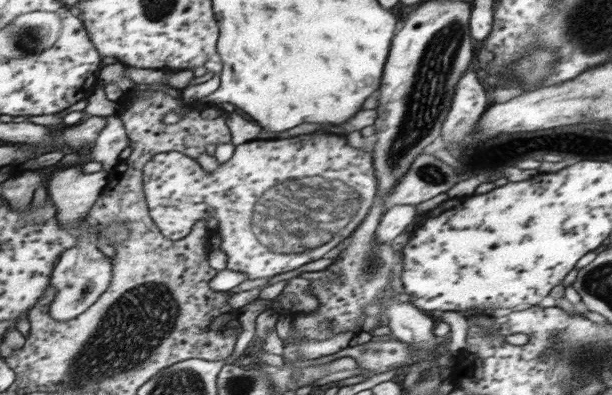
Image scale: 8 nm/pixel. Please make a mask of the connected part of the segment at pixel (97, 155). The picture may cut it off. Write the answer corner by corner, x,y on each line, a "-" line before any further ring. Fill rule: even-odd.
118,115
108,117
108,125
101,131
96,143
92,146
89,157
84,161
98,161
102,169
111,172
120,163
118,157
126,147
130,147
130,138
122,118

